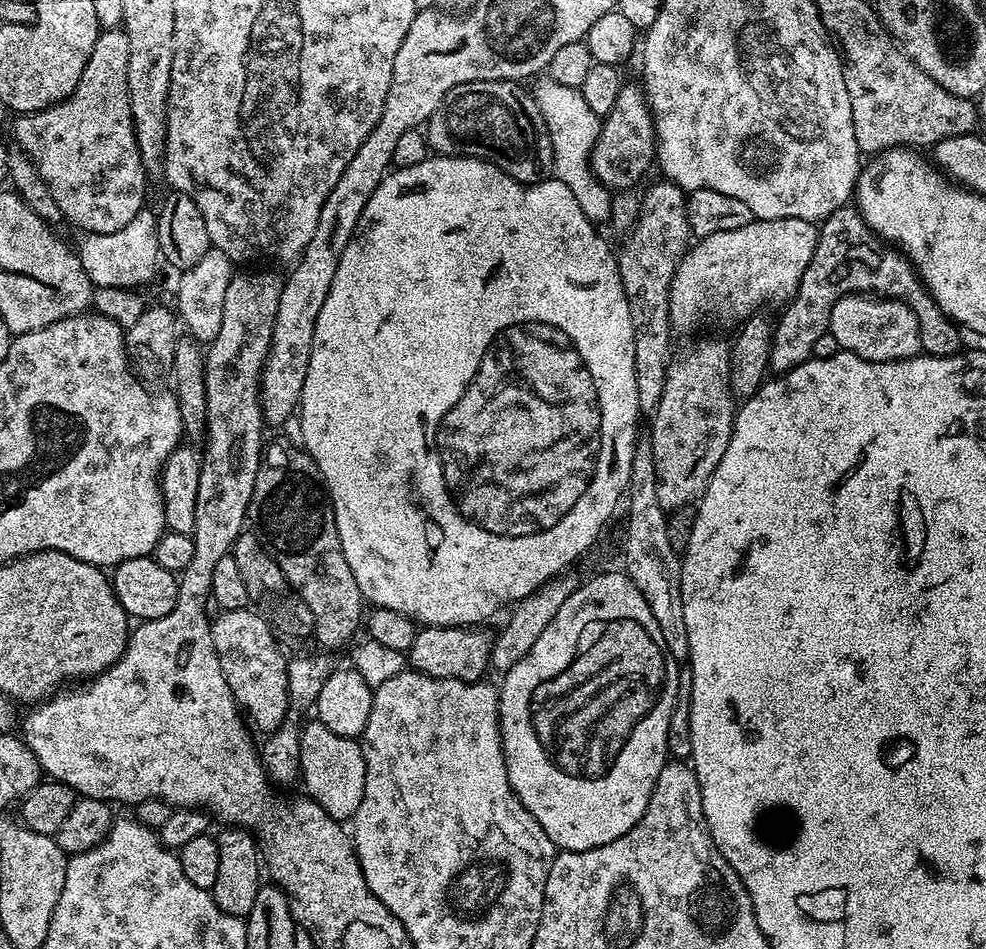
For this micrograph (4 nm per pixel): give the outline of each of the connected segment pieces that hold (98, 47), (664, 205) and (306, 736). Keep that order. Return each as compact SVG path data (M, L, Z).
M109 28L101 31L99 38L94 42L94 50L90 50L90 58L86 62L86 70L82 70L82 78L72 93L65 100L59 100L57 104L51 104L50 107L43 108L40 112L17 115L15 117L16 121L12 124L12 136L16 139L13 140L15 147L19 148L36 165L41 175L44 176L44 181L51 188L56 208L63 216L63 219L67 223L72 223L76 228L85 228L83 231L88 234L122 230L122 226L126 226L126 222L130 222L130 218L134 218L134 214L138 214L145 207L144 180L146 181L146 173L142 166L142 158L138 154L138 142L134 138L134 122L130 114L130 98L128 97L128 87L126 86L126 62L128 59L130 59L130 42L126 42L124 31L120 28Z
M663 178L657 180L657 184L645 190L644 200L642 196L639 201L636 222L627 233L629 236L624 249L618 252L622 290L626 294L626 306L630 306L630 323L634 326L634 374L638 402L646 414L655 411L665 389L665 374L672 356L671 280L690 244L684 189Z
M312 718L300 730L300 776L303 791L330 818L341 822L351 821L362 802L362 794L366 790L366 762L364 749L359 739L334 734L322 721Z

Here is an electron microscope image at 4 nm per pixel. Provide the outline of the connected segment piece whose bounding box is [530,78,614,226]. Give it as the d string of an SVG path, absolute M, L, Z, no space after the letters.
M550 78L540 79L535 81L535 83L537 82L536 85L531 85L530 91L532 96L536 99L538 110L546 122L546 130L550 134L552 170L555 179L562 181L566 186L570 186L574 198L578 198L578 206L582 206L582 214L586 214L586 218L590 218L592 224L597 226L603 226L603 224L607 225L612 218L612 201L614 196L609 189L604 187L603 183L597 180L592 172L591 166L592 147L596 145L596 139L600 133L600 125L602 123L601 117L596 116L594 110L590 110L590 106L586 106L586 98L582 98L579 88L562 86Z

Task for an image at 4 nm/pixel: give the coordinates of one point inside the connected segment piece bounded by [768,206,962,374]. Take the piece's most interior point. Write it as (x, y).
(848, 260)

